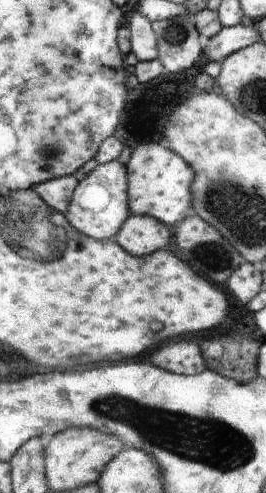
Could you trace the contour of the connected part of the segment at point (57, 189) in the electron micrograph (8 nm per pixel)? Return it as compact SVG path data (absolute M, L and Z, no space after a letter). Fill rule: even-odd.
M75 175L63 176L44 182L35 188L55 210L67 215L81 181Z

